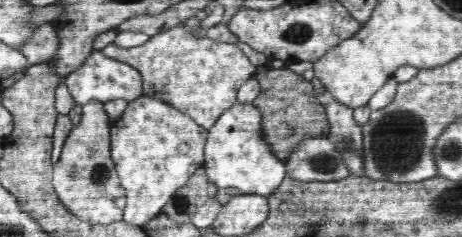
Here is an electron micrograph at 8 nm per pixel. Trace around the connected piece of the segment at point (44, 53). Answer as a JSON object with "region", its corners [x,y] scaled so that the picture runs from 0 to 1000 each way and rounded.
{"region":[[[113,93],[93,97],[58,160],[41,215],[58,249],[63,278],[104,266],[126,207],[128,160]]]}

